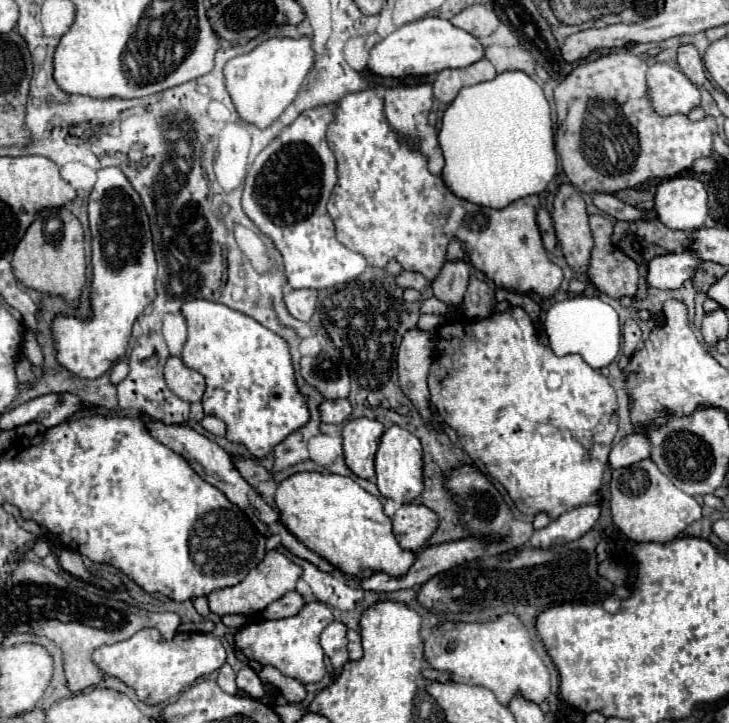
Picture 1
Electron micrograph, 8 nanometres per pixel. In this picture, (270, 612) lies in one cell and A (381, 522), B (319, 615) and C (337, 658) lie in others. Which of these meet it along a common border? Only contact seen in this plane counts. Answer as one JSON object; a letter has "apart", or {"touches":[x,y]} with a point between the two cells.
{"A":"apart","B":{"touches":[283,617]},"C":"apart"}

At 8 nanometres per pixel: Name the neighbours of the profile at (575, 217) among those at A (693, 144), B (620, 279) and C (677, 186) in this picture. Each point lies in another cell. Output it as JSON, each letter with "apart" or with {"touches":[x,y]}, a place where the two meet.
{"A":{"touches":[573,185]},"B":{"touches":[593,243]},"C":"apart"}

